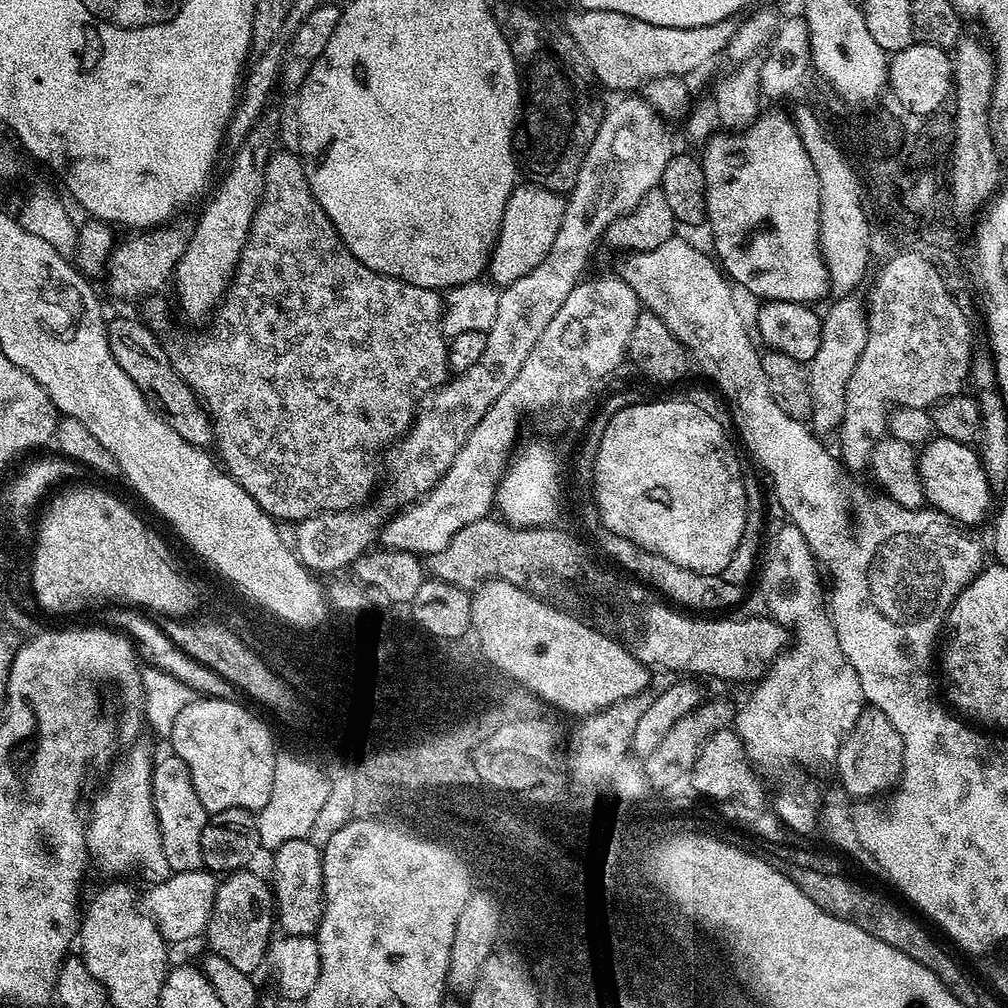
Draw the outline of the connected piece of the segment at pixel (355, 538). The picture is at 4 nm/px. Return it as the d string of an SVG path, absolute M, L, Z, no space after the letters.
M361 506L347 512L320 512L299 521L295 525L294 551L300 563L310 573L321 574L320 572L336 572L339 568L347 569L359 556L365 555L377 543L386 520L386 516L378 509L368 507Z

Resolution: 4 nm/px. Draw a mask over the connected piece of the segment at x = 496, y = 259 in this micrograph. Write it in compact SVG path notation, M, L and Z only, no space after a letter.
M531 182L517 183L506 202L500 236L496 239L496 247L486 269L487 275L492 275L493 285L507 286L518 282L522 274L530 274L530 270L534 270L542 258L550 254L550 246L554 246L554 238L564 217L565 203L565 197L559 192L539 188Z

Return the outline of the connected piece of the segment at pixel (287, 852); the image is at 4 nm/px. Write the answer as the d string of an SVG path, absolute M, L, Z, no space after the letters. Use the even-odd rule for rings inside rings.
M311 839L291 840L275 849L272 860L272 876L270 884L274 889L274 912L278 924L290 936L312 936L320 926L320 916L324 913L324 861L319 847L311 844Z

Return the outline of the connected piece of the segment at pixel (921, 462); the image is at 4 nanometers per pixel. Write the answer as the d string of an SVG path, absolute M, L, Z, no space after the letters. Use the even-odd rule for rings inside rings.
M937 435L919 449L916 470L920 475L925 501L937 512L946 514L961 526L980 524L987 518L994 493L973 445Z

